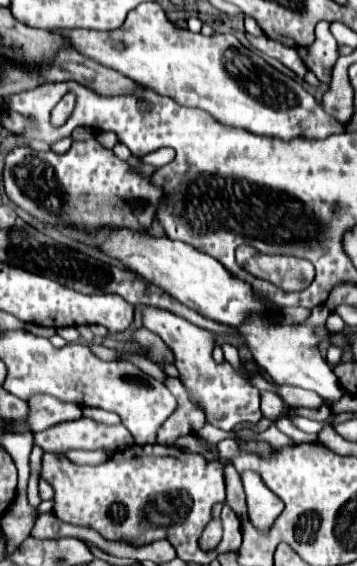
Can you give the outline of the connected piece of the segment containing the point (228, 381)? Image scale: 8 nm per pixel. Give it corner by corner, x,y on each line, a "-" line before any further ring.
141,306
141,314
143,314
145,328
163,336
163,340
175,352
175,366
181,374
181,382
191,392
191,396
203,406
209,424
221,430
233,430
239,424
259,422
261,418
259,390
247,382
245,374
233,370
229,362
217,364
213,360
212,351
216,341
211,332
199,326
193,326
185,318
167,310
159,310
155,306

